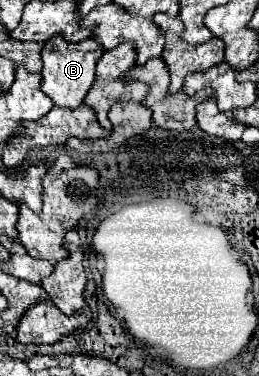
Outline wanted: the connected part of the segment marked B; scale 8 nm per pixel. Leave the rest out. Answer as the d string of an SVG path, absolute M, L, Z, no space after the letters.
M55 35L53 39L49 39L45 43L45 47L41 51L41 57L43 57L41 89L43 89L43 93L47 93L57 107L69 107L69 109L79 107L83 103L83 97L89 93L89 89L95 81L95 65L103 53L105 53L105 49L101 47L101 43L97 43L91 37L85 41L71 43L63 35Z

